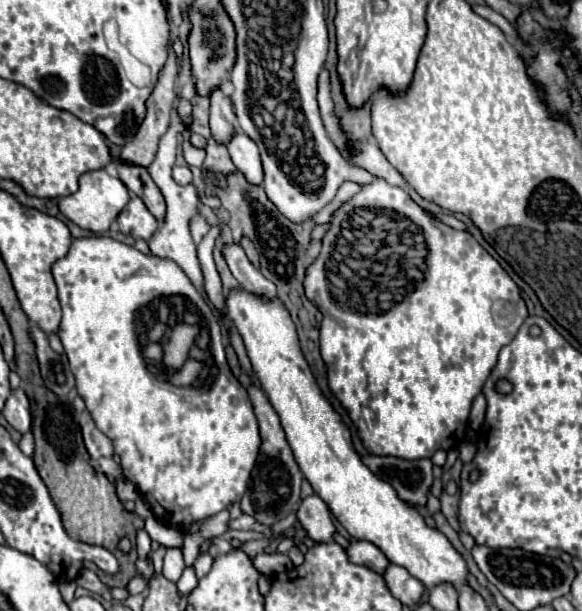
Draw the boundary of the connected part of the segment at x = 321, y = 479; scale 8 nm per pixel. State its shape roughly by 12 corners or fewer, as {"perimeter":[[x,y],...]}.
{"perimeter":[[278,297],[226,311],[300,471],[354,539],[428,589],[466,585],[446,535],[362,463]]}

